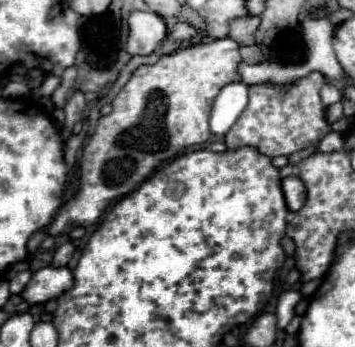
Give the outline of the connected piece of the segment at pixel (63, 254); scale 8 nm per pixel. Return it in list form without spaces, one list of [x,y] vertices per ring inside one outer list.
[[[66,242],[66,244],[62,244],[58,250],[56,250],[56,254],[54,254],[54,260],[52,260],[52,266],[66,266],[68,262],[70,262],[70,258],[72,258],[72,252],[74,252],[74,246],[70,244],[70,242]]]

